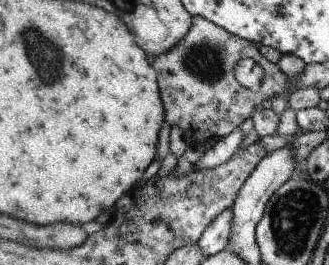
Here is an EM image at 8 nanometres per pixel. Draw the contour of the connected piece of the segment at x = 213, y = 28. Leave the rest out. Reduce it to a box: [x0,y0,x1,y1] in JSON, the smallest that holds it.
[155,16,292,153]

